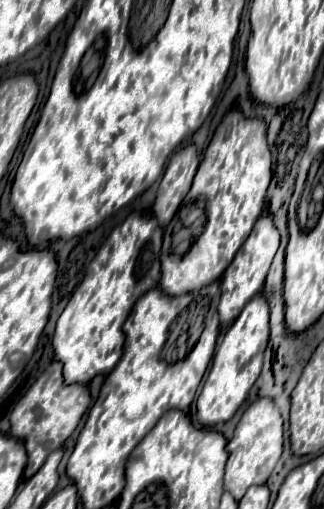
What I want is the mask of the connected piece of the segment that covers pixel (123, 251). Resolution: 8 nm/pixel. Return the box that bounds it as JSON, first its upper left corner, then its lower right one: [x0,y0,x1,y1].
[54,214,162,383]

